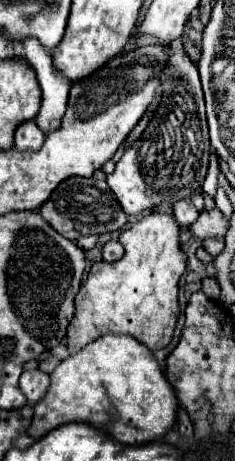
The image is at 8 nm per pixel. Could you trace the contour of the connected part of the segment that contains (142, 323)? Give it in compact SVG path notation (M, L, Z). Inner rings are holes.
M149 213L131 229L123 231L119 241L121 245L125 245L123 259L119 259L117 263L93 263L87 281L81 285L81 291L75 297L75 319L67 329L67 349L71 355L107 333L131 335L139 339L143 345L147 345L151 351L163 349L171 343L177 315L179 315L177 283L187 267L187 255L179 247L179 225L171 215Z

